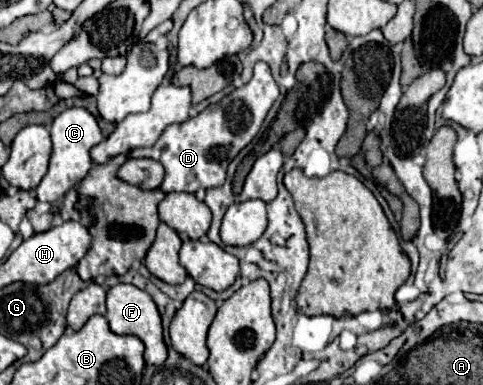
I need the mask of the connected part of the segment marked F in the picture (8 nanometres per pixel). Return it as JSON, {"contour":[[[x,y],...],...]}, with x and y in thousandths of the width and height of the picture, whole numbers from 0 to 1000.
{"contour":[[[242,738],[242,743],[226,748],[217,826],[238,868],[275,868],[300,894],[300,940],[304,945],[337,951],[337,940],[346,935],[346,899],[337,888],[333,821],[325,810],[317,774],[300,753],[292,753],[275,738]]]}

